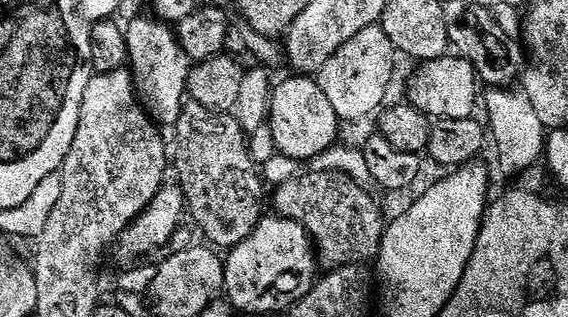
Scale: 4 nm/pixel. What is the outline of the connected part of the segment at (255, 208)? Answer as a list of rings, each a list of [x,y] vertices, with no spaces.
[[[189,99],[181,109],[175,132],[181,144],[176,180],[185,192],[188,216],[191,221],[193,217],[210,246],[221,251],[234,249],[255,231],[267,209],[267,185],[262,170],[251,159],[245,130],[236,116],[212,113]]]

